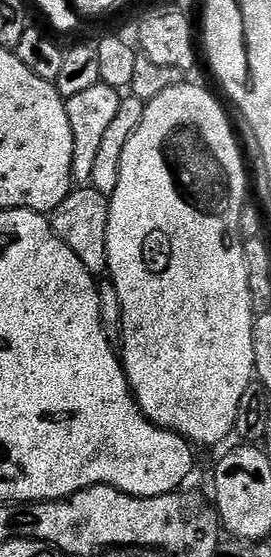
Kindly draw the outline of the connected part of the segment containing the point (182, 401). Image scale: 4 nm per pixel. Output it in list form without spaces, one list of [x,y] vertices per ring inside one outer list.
[[[189,80],[182,81],[181,85],[175,88],[167,88],[167,92],[155,96],[155,100],[151,100],[145,104],[143,112],[143,121],[140,122],[139,128],[135,128],[135,132],[131,136],[131,140],[127,140],[127,148],[123,148],[123,160],[119,164],[119,184],[115,188],[115,192],[109,198],[109,223],[107,224],[107,260],[109,268],[107,271],[108,281],[113,283],[115,292],[119,292],[119,304],[123,310],[121,317],[121,341],[119,343],[119,357],[121,360],[121,368],[125,371],[125,378],[129,381],[129,391],[133,394],[133,399],[137,401],[137,407],[145,413],[145,417],[149,421],[160,426],[163,430],[169,430],[172,434],[177,434],[180,438],[184,438],[186,442],[194,447],[200,446],[217,446],[225,437],[233,434],[233,425],[235,424],[235,412],[239,412],[239,400],[243,400],[243,392],[247,392],[247,388],[254,385],[255,382],[255,344],[253,343],[253,305],[251,304],[251,288],[247,284],[247,268],[245,267],[245,242],[241,233],[241,211],[246,209],[245,202],[245,162],[241,159],[241,146],[237,143],[237,138],[233,135],[233,126],[229,123],[229,118],[225,115],[223,107],[217,103],[217,98],[209,90],[204,90],[201,86],[192,86]]]

